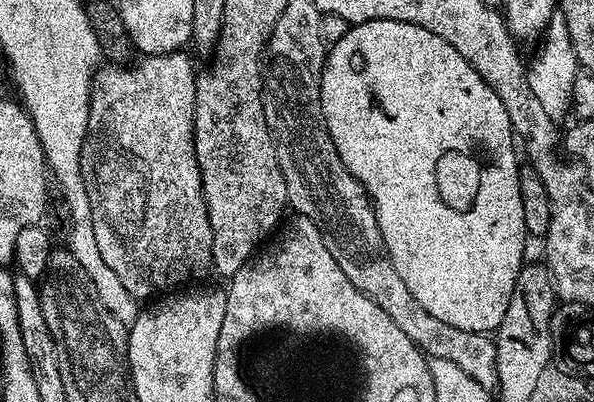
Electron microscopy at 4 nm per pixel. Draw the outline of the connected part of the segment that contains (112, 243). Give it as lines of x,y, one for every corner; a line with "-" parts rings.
184,50
172,51
162,55
147,55
138,58
132,65
102,66
93,76
93,91
89,95
87,137
83,141
83,153
81,154
81,176
85,182
85,192
91,205
95,245
99,245
99,253
103,256
103,261
107,261
107,266
115,272
115,277
119,277
119,281
123,281
127,293
134,295
138,301
149,301
162,293
172,292
174,289
180,288
177,287
180,283
189,283
192,279
199,278
205,270
208,272
213,266
211,221
207,217
205,198
201,192
201,170
197,164
193,144
194,83
197,75
195,70
193,71
192,61
185,54

